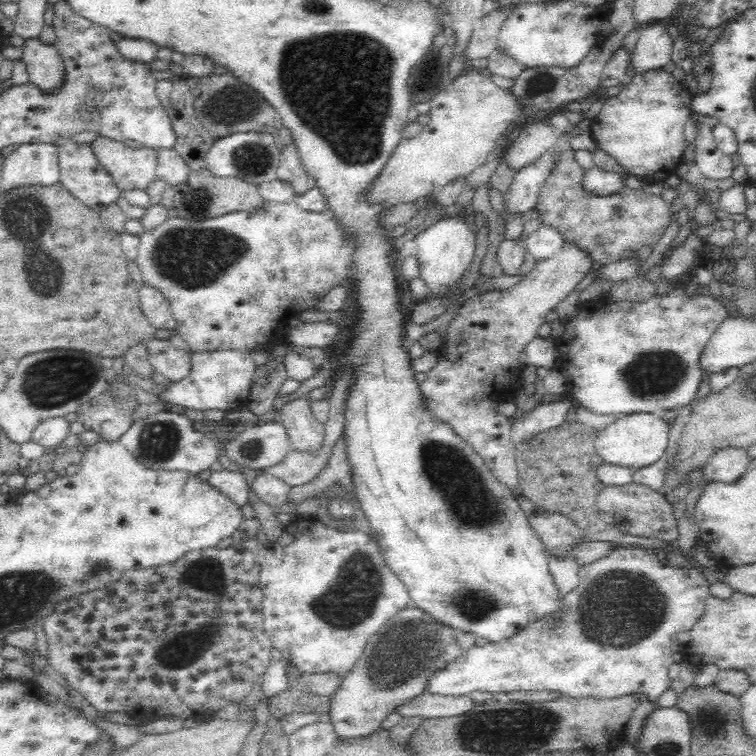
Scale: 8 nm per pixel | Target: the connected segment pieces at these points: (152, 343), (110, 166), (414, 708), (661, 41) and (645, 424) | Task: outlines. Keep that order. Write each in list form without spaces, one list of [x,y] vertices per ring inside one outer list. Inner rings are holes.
[[[152,337],[146,342],[150,364],[156,372],[160,372],[176,382],[186,378],[192,370],[191,353],[176,349],[168,339]]]
[[[102,136],[91,143],[96,157],[112,173],[114,181],[123,191],[146,189],[157,180],[158,149]]]
[[[426,693],[412,698],[410,702],[398,706],[398,712],[402,716],[422,715],[424,718],[450,718],[470,712],[476,701],[470,694],[460,696],[442,695],[440,693]]]
[[[660,21],[640,27],[638,42],[630,57],[634,75],[663,68],[670,62],[673,40],[668,34],[667,25],[667,21]]]
[[[634,413],[617,416],[606,428],[597,431],[595,449],[603,463],[638,470],[654,464],[665,455],[668,446],[669,423],[657,413]]]

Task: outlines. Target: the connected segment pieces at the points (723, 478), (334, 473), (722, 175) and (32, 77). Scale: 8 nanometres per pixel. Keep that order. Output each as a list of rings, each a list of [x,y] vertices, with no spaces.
[[[728,447],[716,451],[701,471],[708,483],[732,484],[744,476],[750,462],[746,450]]]
[[[344,432],[338,440],[331,460],[326,468],[309,483],[292,487],[288,494],[288,501],[299,503],[307,498],[314,498],[318,495],[324,496],[324,492],[337,483],[351,483],[350,465],[346,460],[346,444],[344,444]]]
[[[700,124],[694,145],[695,160],[693,163],[699,168],[704,178],[724,180],[732,176],[734,163],[730,155],[724,154],[716,145],[713,128]]]
[[[25,39],[23,48],[22,62],[26,66],[29,76],[29,83],[39,88],[47,94],[56,94],[58,90],[64,88],[66,84],[66,71],[64,71],[64,62],[62,56],[57,52],[54,46],[46,45],[40,42],[40,39]]]

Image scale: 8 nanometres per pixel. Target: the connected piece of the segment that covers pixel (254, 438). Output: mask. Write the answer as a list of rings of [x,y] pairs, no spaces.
[[[275,421],[259,422],[258,424],[247,423],[244,432],[240,432],[234,440],[229,440],[225,446],[226,454],[231,462],[254,471],[280,464],[291,449],[286,429],[280,422]]]

